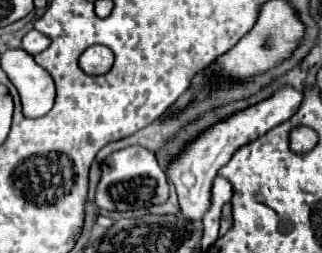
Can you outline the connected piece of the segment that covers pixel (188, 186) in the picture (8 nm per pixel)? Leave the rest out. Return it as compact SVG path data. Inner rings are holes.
M284 86L282 90L278 90L272 98L248 108L248 110L242 110L234 116L230 116L228 120L212 126L206 134L198 136L186 150L184 154L172 162L172 166L168 168L168 176L170 180L174 182L176 186L176 192L178 192L178 202L180 202L180 210L182 214L188 218L188 220L202 220L202 216L208 212L210 208L210 200L212 200L212 182L214 178L218 176L218 170L222 166L226 166L232 158L232 154L254 142L256 138L264 136L270 128L286 122L288 118L292 118L298 108L302 104L302 96L290 88L290 86Z

